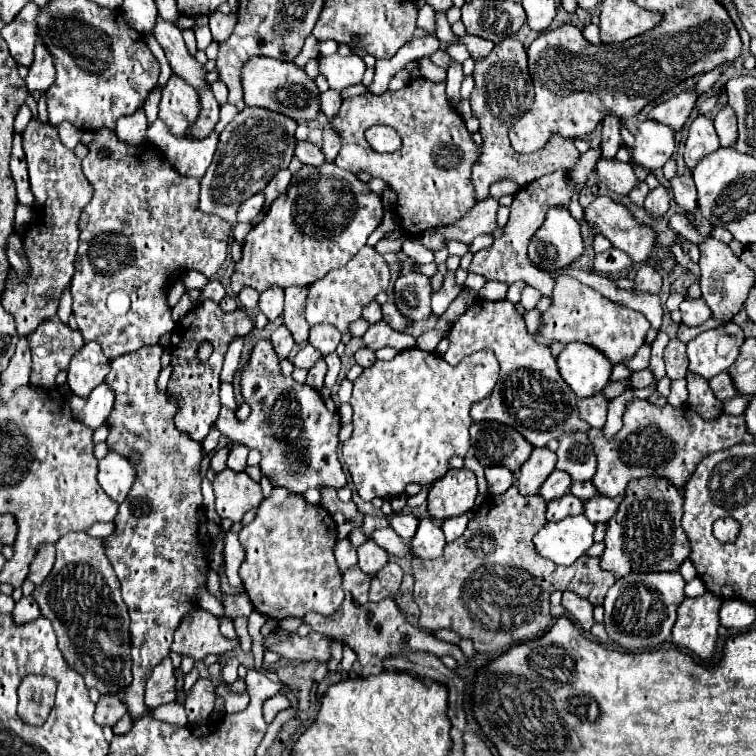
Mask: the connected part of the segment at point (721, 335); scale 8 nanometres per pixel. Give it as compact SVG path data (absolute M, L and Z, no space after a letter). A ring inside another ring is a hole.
M727 322L727 326L719 326L713 330L705 330L699 336L695 336L693 340L687 342L687 356L689 356L689 370L693 370L695 374L707 378L713 378L715 374L727 372L727 366L731 366L731 362L735 362L735 358L739 356L739 346L743 346L745 342L745 332L737 322Z

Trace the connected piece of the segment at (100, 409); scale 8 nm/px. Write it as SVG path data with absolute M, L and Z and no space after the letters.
M103 382L83 402L79 402L77 396L71 396L69 406L79 422L97 430L109 418L113 410L113 402L115 402L115 392L111 390L111 386L107 386L107 382Z

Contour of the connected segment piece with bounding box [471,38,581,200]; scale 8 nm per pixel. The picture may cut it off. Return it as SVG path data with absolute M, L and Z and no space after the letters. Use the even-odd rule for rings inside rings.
M503 38L487 58L475 62L473 78L475 90L471 92L471 108L473 116L481 120L479 132L483 138L483 154L473 166L471 176L477 200L485 200L489 196L489 186L497 180L513 180L519 186L527 186L527 182L533 182L535 178L541 178L555 170L571 170L579 164L581 154L571 138L559 138L559 134L553 134L547 146L531 154L519 154L517 150L513 150L507 138L511 126L531 108L531 102L535 100L535 90L531 86L531 76L527 70L527 50L519 40Z

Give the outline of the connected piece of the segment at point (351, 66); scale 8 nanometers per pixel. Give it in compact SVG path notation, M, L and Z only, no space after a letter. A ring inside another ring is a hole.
M331 54L325 58L319 58L319 72L327 76L327 82L335 90L343 90L347 86L359 84L363 80L367 66L361 56L349 54L349 56L339 56Z

